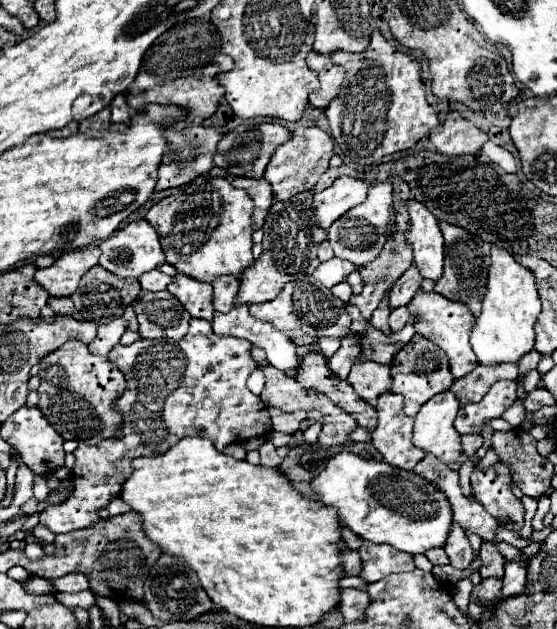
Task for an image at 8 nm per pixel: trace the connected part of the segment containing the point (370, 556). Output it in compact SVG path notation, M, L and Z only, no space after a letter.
M362 540L358 554L362 558L362 570L358 576L368 584L378 582L392 572L414 570L412 556L406 552L398 552L396 548L390 548L390 544L370 544Z

